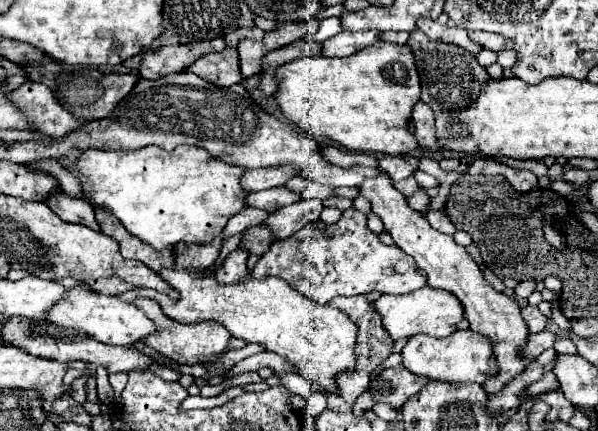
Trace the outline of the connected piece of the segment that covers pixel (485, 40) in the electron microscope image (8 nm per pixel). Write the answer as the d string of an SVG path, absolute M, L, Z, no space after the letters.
M468 32L468 36L474 42L478 42L482 48L488 48L488 50L494 50L494 52L500 52L500 50L510 46L510 42L504 36L492 34L492 32Z

